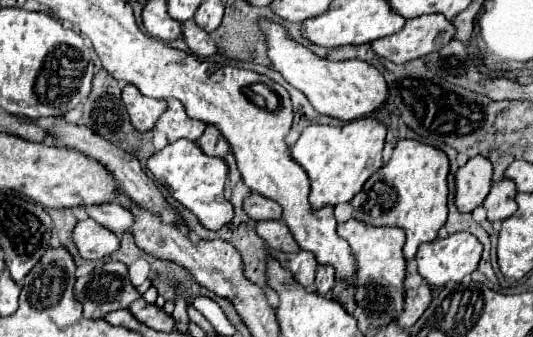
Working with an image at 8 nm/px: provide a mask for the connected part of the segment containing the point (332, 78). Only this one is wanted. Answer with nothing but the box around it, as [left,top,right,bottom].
[258,17,388,121]

